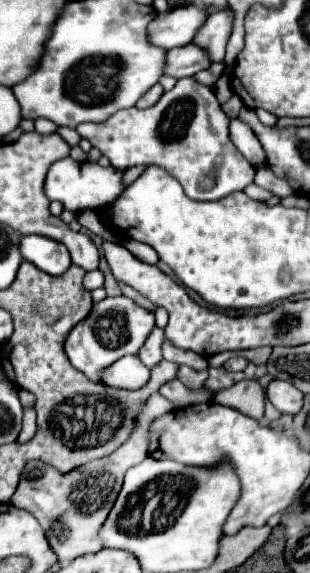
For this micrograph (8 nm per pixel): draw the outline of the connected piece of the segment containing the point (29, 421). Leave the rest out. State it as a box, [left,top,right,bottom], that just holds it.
[17,410,38,443]

